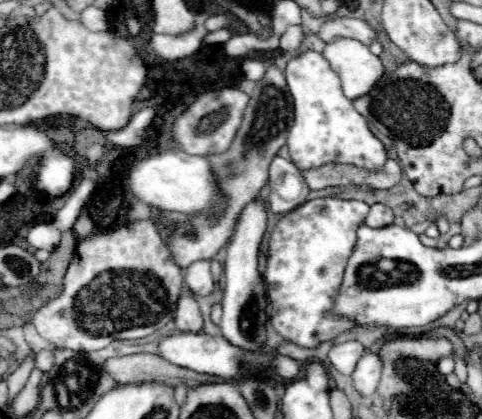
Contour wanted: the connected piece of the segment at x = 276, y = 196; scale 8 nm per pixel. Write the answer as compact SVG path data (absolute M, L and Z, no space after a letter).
M275 157L269 165L269 209L289 213L307 201L309 187L293 161Z

